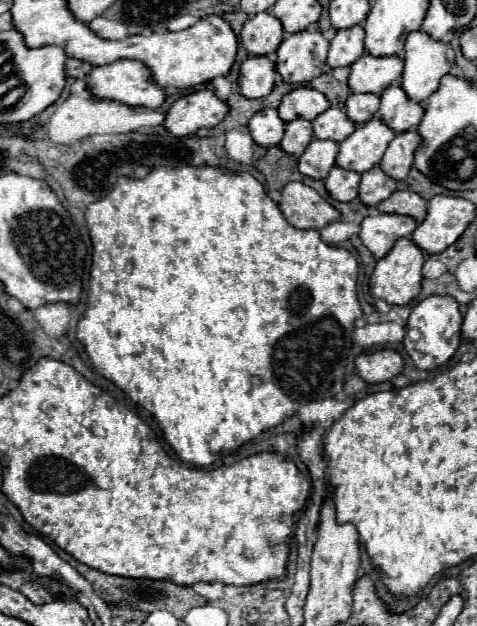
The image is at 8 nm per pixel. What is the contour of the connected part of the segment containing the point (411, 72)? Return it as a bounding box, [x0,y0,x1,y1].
[401,31,455,103]

